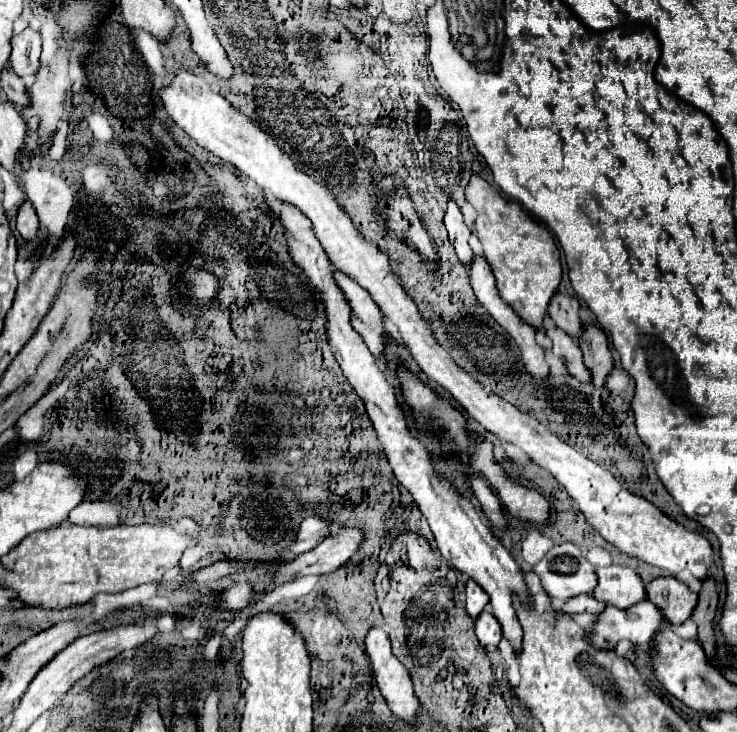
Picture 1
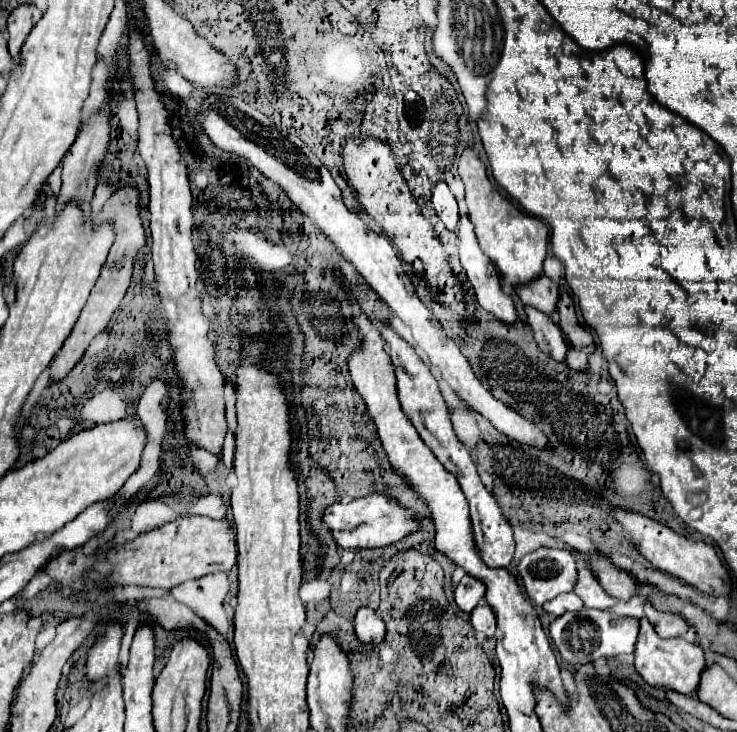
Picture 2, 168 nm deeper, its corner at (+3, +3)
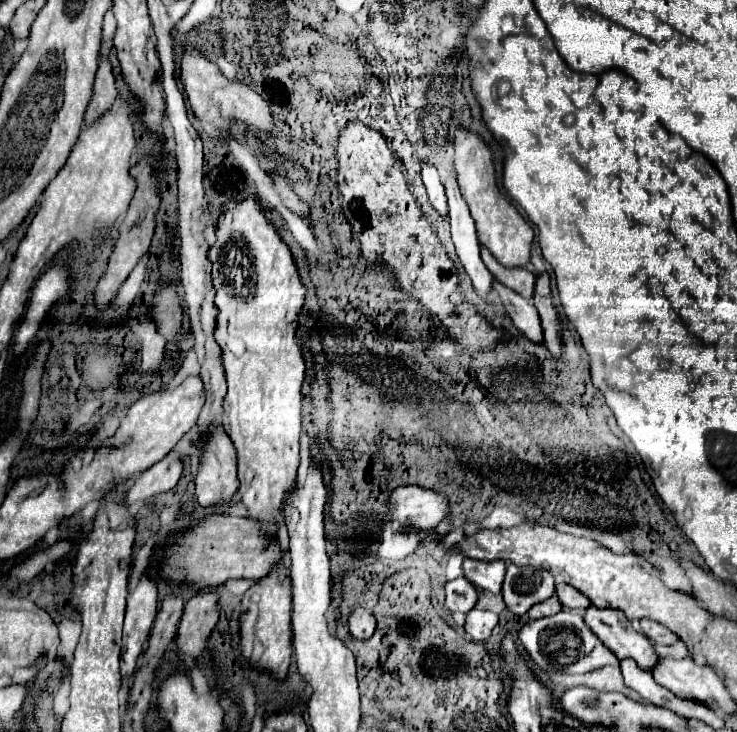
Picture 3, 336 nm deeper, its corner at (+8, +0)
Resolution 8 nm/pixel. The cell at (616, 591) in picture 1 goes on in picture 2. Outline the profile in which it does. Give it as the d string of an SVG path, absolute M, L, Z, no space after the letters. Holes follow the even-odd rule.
M579 568L577 570L577 584L573 588L573 592L583 600L583 604L587 608L599 608L599 610L607 610L611 606L617 604L615 598L607 596L607 592L601 588L601 584L593 578L589 568Z

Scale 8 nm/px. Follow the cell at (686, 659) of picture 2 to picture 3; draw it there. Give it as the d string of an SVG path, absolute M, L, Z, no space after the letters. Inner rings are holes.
M588 607L586 625L610 647L618 659L634 659L640 669L654 671L660 661L660 655L654 649L654 643L646 639L640 631L632 627L632 621L614 609Z

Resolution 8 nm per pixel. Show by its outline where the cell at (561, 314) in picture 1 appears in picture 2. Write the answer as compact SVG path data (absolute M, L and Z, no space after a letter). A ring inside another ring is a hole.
M545 274L531 280L531 284L521 284L513 288L523 304L529 304L547 316L557 316L557 300L559 300L559 286Z

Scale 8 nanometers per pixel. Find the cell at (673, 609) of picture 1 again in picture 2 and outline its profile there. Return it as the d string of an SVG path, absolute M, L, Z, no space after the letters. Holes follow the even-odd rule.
M645 604L645 616L661 638L677 638L689 630L689 624L679 614L657 612L651 604Z

